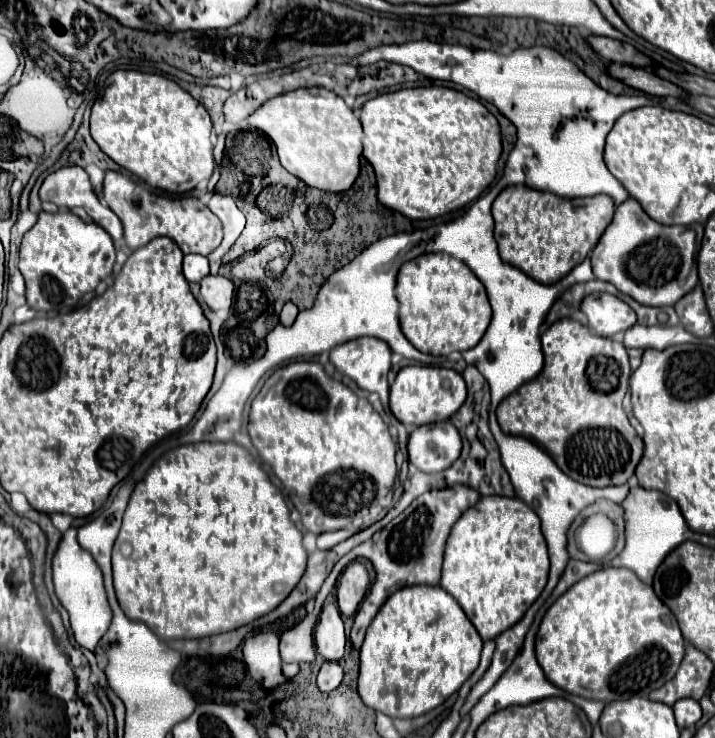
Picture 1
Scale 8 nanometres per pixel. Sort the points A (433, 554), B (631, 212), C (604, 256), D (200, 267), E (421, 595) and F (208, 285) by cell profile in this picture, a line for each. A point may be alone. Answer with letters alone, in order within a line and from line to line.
A
B C
D
E
F

